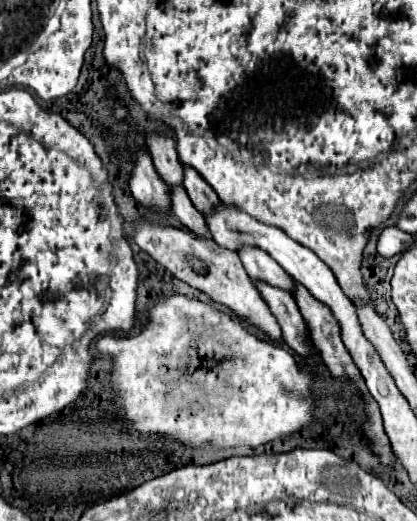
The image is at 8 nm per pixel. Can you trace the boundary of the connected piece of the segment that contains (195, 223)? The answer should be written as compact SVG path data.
M184 187L170 189L172 191L172 213L180 219L184 227L188 227L196 237L200 239L212 239L210 229L204 221L204 215L192 205L188 193L184 193Z

